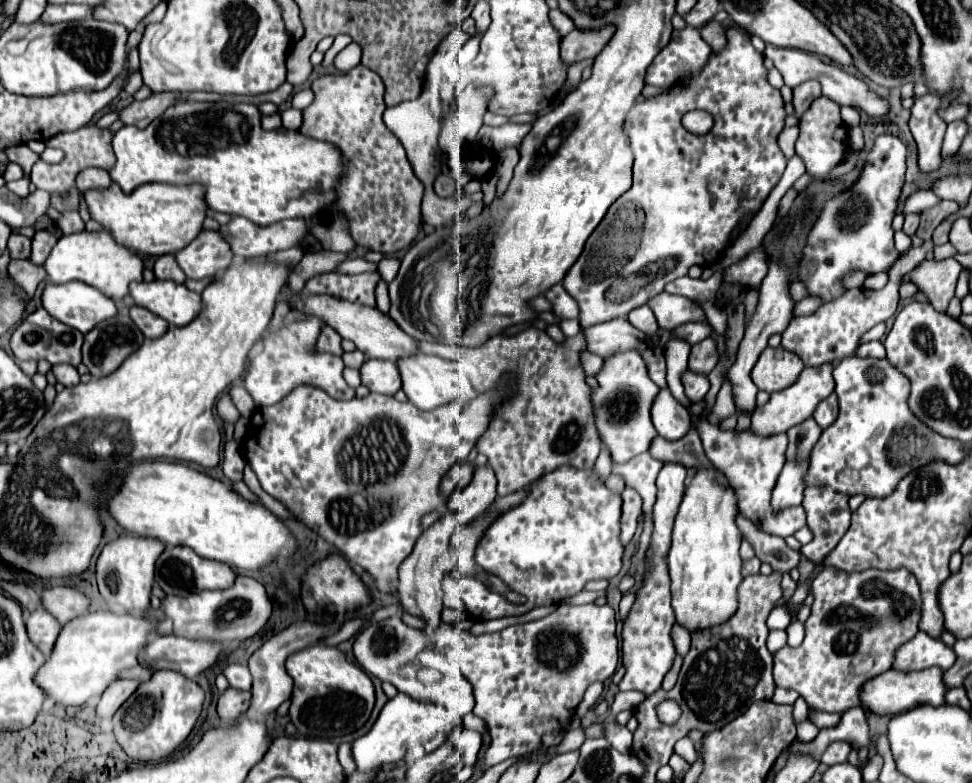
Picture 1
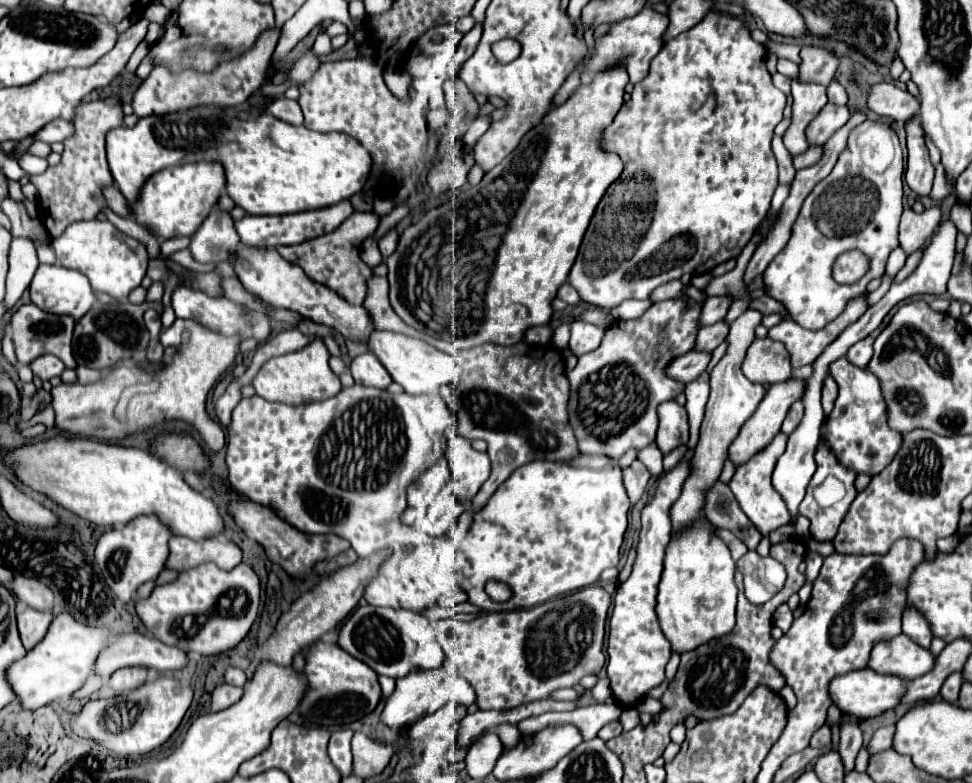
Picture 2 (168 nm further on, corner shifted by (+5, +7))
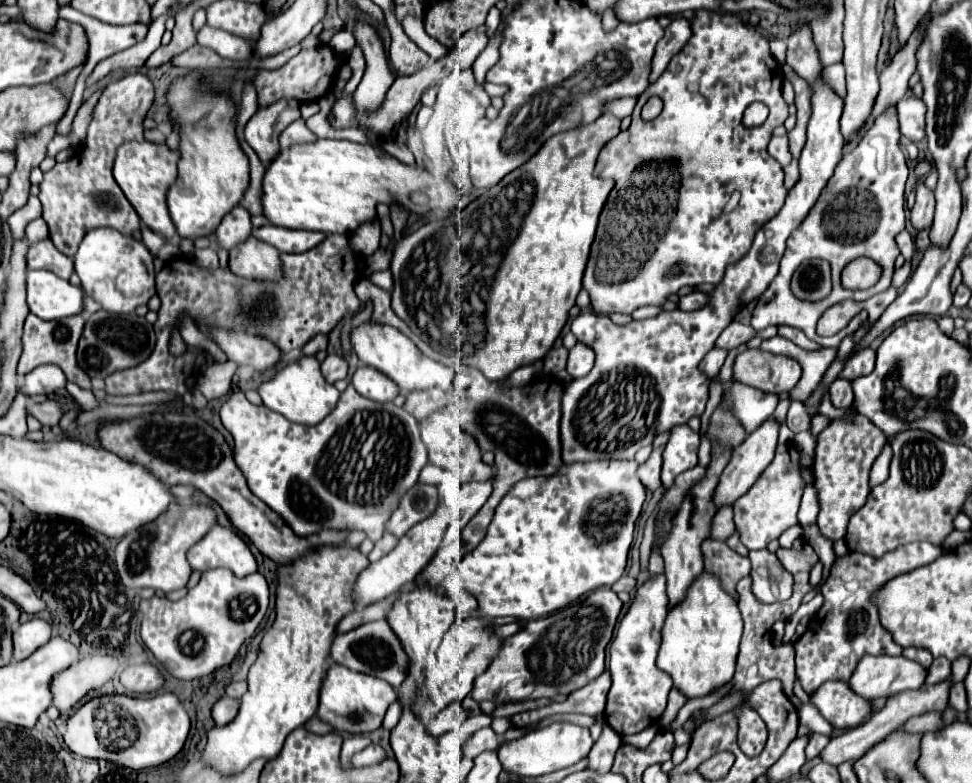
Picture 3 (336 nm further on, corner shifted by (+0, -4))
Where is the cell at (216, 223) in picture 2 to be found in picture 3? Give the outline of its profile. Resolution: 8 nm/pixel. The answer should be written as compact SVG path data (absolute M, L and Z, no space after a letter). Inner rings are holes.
M239 204L235 206L219 224L219 228L215 230L217 232L217 240L219 240L219 246L231 250L235 244L243 242L249 238L251 234L251 228L249 226L251 222L251 214Z

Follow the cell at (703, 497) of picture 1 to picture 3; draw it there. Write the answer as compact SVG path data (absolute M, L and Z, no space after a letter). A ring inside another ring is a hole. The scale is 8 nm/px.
M703 572L699 580L695 580L695 588L687 592L687 600L671 608L667 614L657 668L671 676L673 688L677 688L687 700L705 698L733 680L741 632L743 620L735 600L719 588L715 576Z

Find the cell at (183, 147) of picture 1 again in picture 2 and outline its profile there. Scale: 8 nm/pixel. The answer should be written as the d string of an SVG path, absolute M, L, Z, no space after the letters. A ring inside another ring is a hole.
M198 105L186 111L144 117L134 127L116 127L106 135L106 151L114 183L128 201L136 201L144 181L166 167L212 161L224 167L224 189L228 197L248 215L286 215L302 209L334 205L358 193L370 173L370 153L344 133L316 133L304 125L296 127L280 121L270 113L264 113L254 121L242 121L232 109L220 105Z

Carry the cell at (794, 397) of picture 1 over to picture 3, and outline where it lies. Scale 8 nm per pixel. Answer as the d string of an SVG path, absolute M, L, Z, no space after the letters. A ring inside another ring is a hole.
M767 420L767 422L761 424L761 428L751 432L747 436L747 440L739 448L733 450L731 462L725 466L725 470L723 470L721 478L719 478L719 484L717 484L715 492L713 492L713 504L715 504L717 510L721 506L733 504L739 496L743 496L755 484L755 480L761 476L761 472L771 464L775 448L777 448L777 434L779 434L779 424L775 420Z

